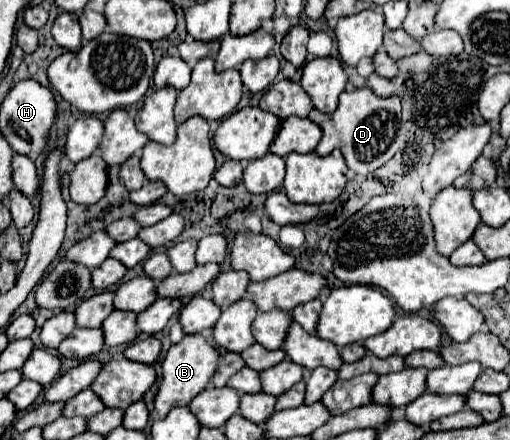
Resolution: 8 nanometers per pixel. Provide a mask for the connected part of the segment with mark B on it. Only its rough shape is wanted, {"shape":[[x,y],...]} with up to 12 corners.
{"shape":[[201,334],[173,344],[153,402],[165,418],[207,388],[219,352]]}

